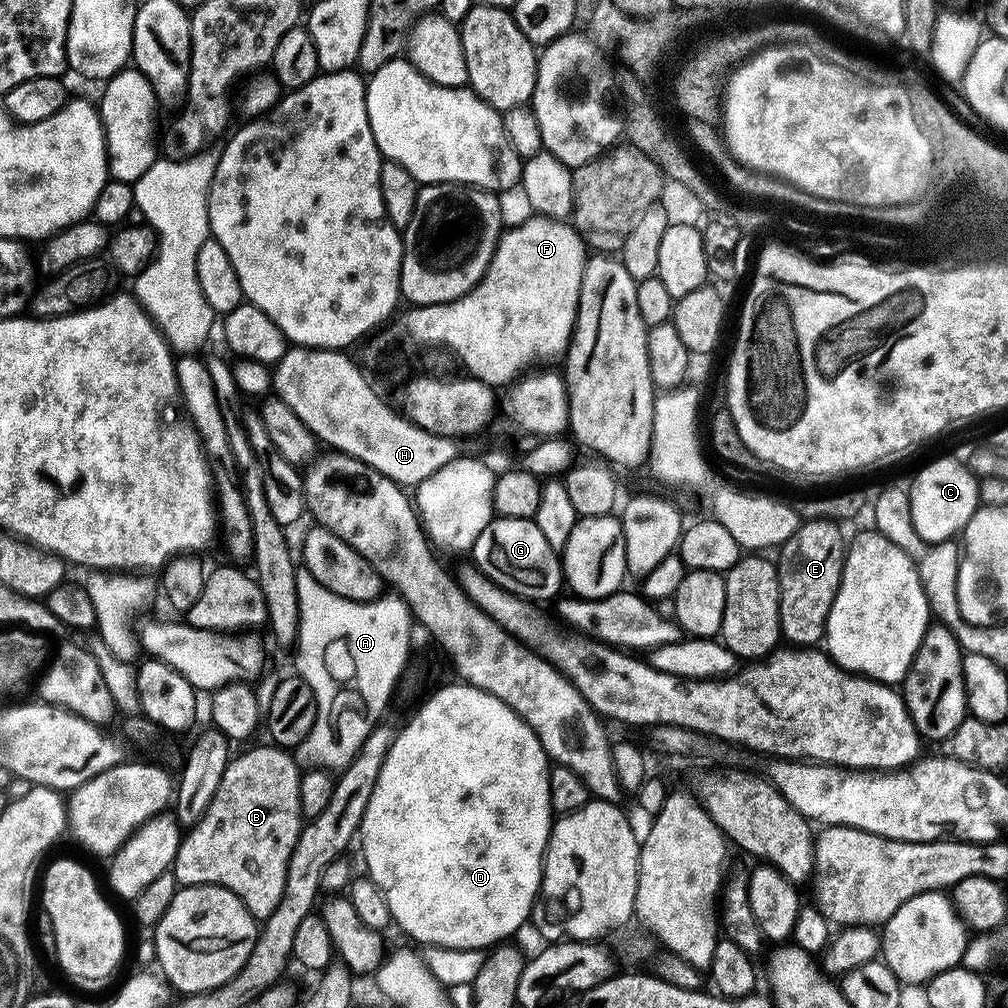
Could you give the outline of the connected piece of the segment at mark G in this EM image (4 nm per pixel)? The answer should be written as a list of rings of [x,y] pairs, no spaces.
[[[496,516],[472,543],[470,556],[476,559],[473,560],[475,567],[488,579],[524,600],[541,602],[540,600],[548,600],[551,596],[561,595],[561,557],[557,549],[552,548],[550,542],[546,542],[546,537],[542,535],[542,530],[538,530],[535,519]]]

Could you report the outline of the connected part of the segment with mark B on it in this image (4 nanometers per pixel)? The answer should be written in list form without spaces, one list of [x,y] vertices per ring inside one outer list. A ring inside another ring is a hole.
[[[279,746],[267,747],[252,748],[237,760],[236,757],[229,759],[206,814],[181,841],[174,865],[177,885],[217,884],[236,895],[260,922],[274,914],[282,902],[290,860],[306,823],[304,803],[300,797],[301,765],[297,764],[291,751]]]

